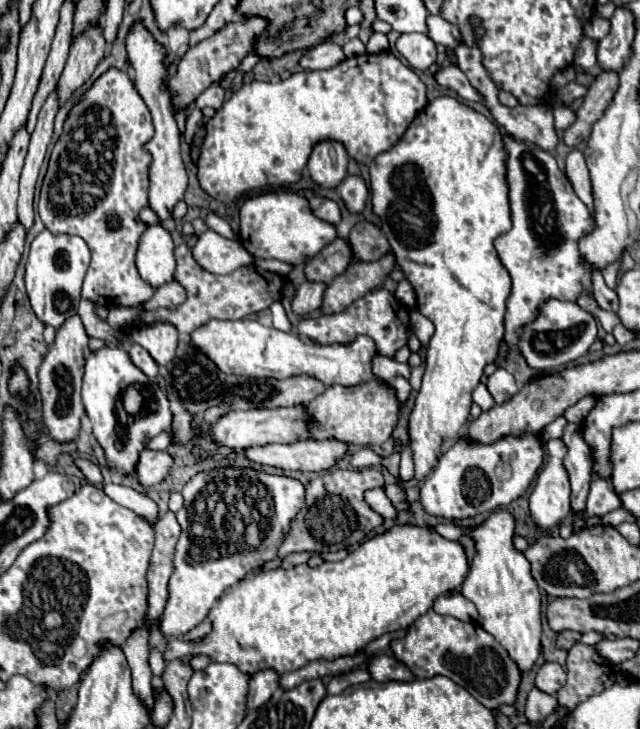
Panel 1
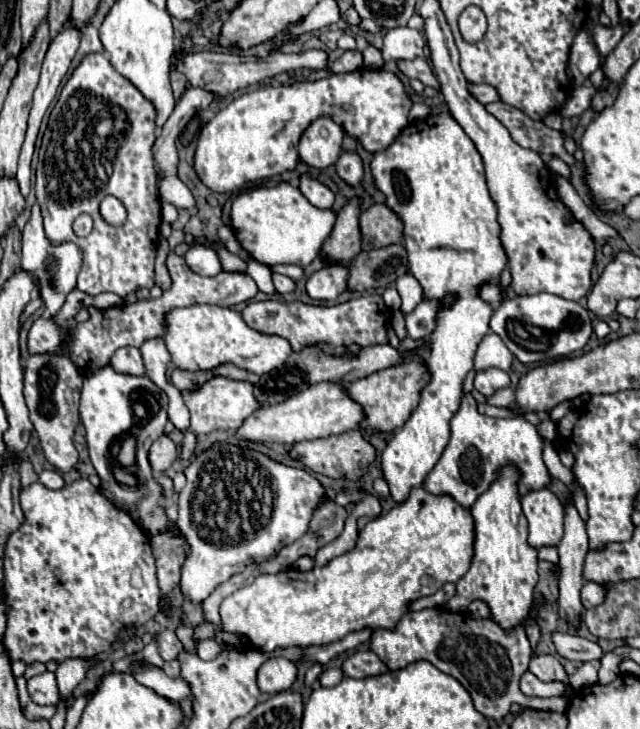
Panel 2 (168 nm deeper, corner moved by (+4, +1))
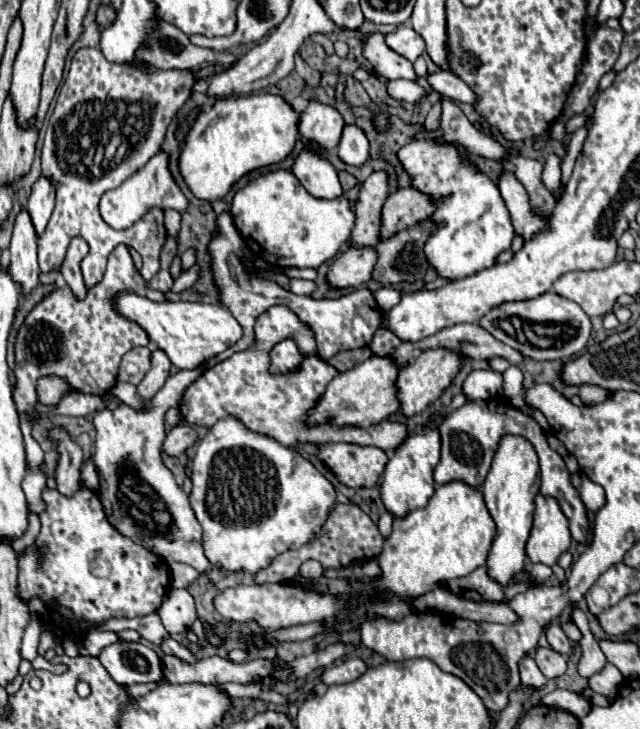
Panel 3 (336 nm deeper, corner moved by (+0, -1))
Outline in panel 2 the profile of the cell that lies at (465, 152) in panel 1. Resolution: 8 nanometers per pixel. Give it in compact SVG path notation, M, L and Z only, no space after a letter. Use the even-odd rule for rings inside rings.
M428 115L426 119L410 123L388 149L378 151L374 155L374 161L370 167L372 167L372 175L376 179L378 189L386 195L386 205L394 213L398 213L404 221L404 237L414 239L414 241L404 241L404 245L408 249L410 271L420 281L424 289L424 297L440 299L446 293L456 293L454 305L438 311L436 329L430 335L432 351L426 359L426 365L432 375L430 383L422 389L416 411L394 433L394 437L388 441L388 447L382 453L382 473L384 473L382 477L390 487L392 499L396 503L402 503L408 499L408 493L414 487L422 487L426 475L432 471L432 467L436 465L436 461L440 459L448 443L450 419L458 411L460 399L462 399L462 381L468 375L468 371L474 367L476 347L490 329L488 321L492 315L492 305L488 305L486 301L478 297L478 287L486 281L498 279L508 259L500 241L500 225L496 219L498 211L496 211L496 203L492 201L488 193L482 157L476 151L472 139L464 133L464 129L450 115Z

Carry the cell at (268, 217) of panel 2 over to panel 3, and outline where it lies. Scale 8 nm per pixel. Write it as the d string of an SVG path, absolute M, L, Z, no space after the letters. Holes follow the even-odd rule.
M272 171L240 189L234 195L230 213L248 249L280 269L318 269L338 253L354 227L354 213L344 197L316 199L290 171Z

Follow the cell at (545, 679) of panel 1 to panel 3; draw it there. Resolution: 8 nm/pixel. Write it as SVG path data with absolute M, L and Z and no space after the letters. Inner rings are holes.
M538 647L534 651L534 661L546 679L558 679L560 675L566 673L566 657L556 653L554 649Z

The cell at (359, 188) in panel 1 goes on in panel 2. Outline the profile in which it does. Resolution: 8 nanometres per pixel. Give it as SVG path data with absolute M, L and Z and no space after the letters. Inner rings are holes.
M344 151L340 153L336 161L336 171L338 175L348 183L348 185L358 185L362 179L362 159L354 151Z

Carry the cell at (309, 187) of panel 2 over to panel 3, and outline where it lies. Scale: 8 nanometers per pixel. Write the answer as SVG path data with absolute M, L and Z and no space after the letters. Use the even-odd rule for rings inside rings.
M302 151L294 163L292 173L302 187L316 199L336 199L342 195L336 169L312 151Z

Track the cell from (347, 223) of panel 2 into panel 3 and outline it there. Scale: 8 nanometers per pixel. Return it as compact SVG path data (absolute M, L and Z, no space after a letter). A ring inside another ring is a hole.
M372 173L360 187L356 199L356 223L350 235L350 247L374 247L378 243L380 209L388 197L388 183L384 173Z

